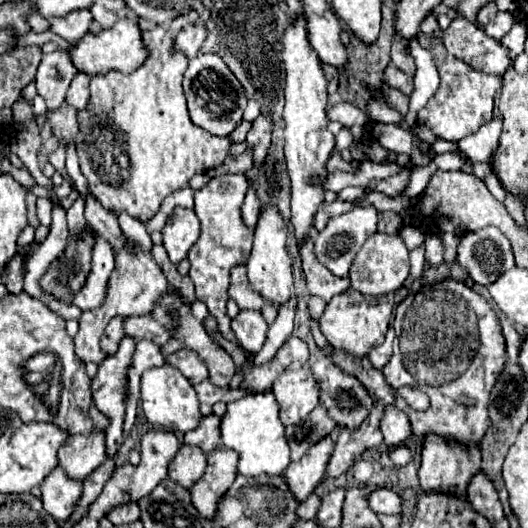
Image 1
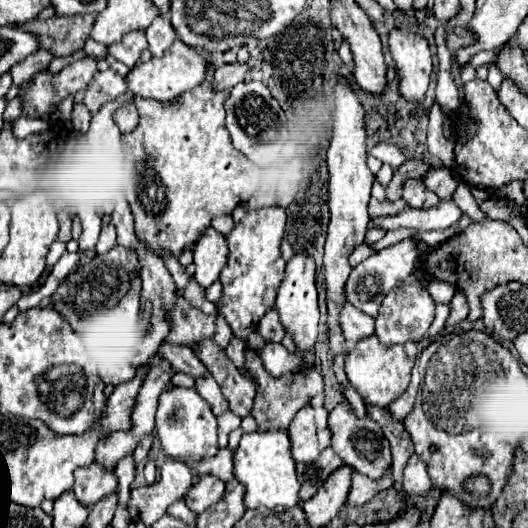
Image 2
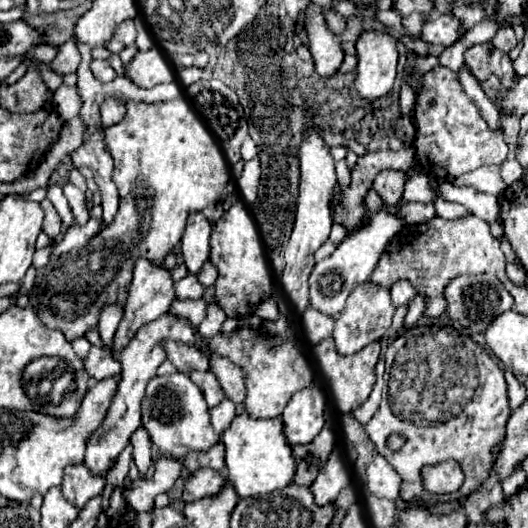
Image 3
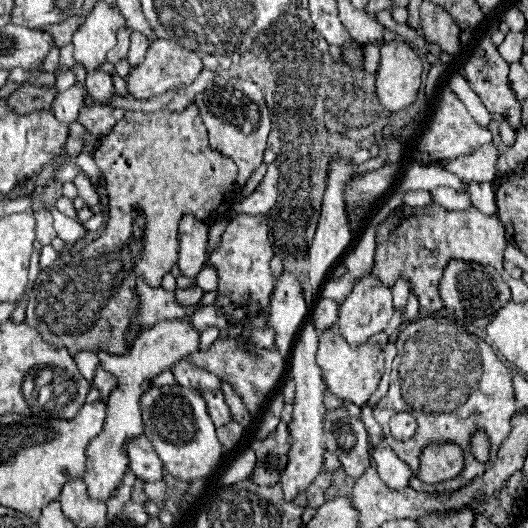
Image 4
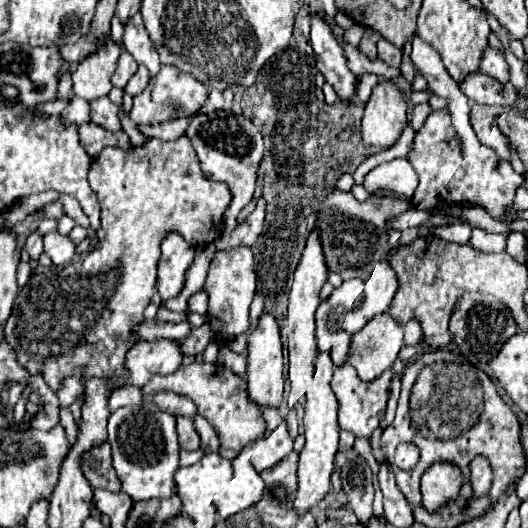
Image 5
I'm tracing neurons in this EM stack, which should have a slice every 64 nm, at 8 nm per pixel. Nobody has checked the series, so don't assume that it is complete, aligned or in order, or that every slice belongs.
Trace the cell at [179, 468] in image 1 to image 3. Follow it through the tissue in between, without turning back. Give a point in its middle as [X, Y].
[205, 484]

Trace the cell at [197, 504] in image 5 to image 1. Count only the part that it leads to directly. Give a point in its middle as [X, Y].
[252, 427]

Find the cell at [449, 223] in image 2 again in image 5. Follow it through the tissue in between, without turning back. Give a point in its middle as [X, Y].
[458, 233]

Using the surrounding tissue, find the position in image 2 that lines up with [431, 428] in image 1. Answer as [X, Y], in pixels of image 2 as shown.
[446, 476]

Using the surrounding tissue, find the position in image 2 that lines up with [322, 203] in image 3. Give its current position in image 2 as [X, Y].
[355, 209]

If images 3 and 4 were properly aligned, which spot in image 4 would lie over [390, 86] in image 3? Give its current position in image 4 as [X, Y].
[415, 95]

